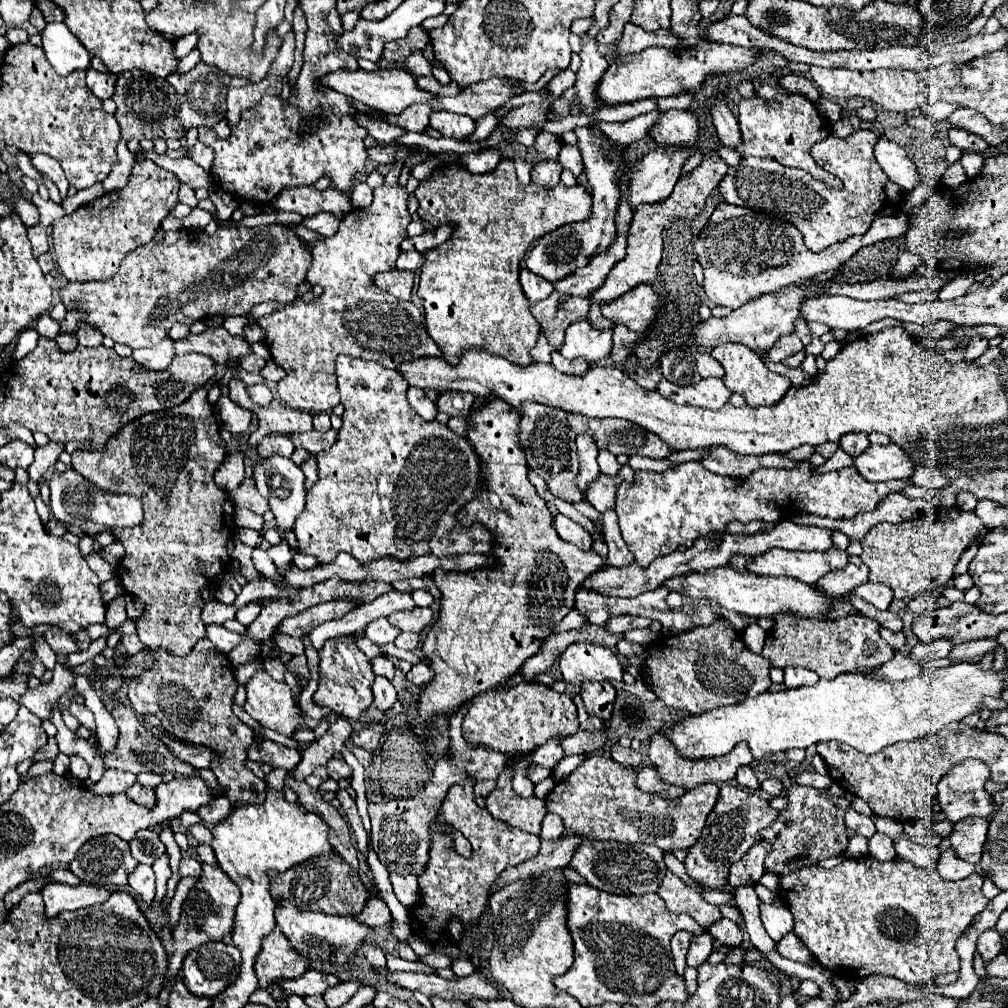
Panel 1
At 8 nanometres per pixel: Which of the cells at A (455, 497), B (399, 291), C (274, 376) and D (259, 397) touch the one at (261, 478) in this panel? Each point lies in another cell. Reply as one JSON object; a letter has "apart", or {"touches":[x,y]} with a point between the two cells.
{"A":{"touches":[301,511]},"B":"apart","C":"apart","D":"apart"}

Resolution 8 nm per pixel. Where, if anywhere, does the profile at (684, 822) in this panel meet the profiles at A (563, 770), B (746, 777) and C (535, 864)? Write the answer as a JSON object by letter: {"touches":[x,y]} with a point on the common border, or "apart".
{"A":{"touches":[573,771]},"B":"apart","C":{"touches":[576,834]}}

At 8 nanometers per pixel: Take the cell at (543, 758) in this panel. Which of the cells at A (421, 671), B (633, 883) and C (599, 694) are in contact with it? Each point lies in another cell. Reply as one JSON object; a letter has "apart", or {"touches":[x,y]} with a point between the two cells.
{"A":"apart","B":"apart","C":"apart"}

